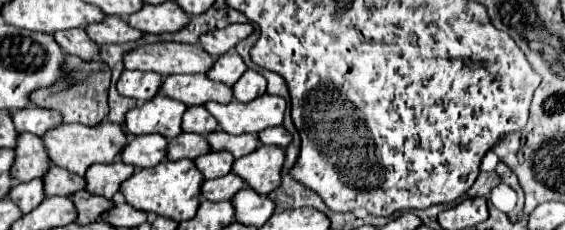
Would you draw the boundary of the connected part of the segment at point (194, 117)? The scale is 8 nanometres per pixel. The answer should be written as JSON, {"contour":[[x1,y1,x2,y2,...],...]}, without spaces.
{"contour":[[190,106,186,112,184,112,184,118,182,118,182,130,184,132,194,132,194,134,208,134,208,132,214,132,218,126,216,118,212,118,204,106]]}

